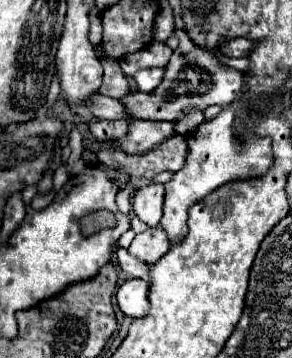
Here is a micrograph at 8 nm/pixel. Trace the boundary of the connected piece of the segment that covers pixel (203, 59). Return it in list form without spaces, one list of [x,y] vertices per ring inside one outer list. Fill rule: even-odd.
[[[176,28],[176,34],[180,38],[180,46],[174,50],[172,60],[166,66],[162,84],[154,92],[132,92],[122,98],[130,116],[142,120],[178,120],[188,108],[198,108],[204,112],[214,104],[228,106],[238,96],[238,90],[242,90],[242,72],[220,64],[216,54],[212,54],[204,46],[198,46],[184,28]]]

